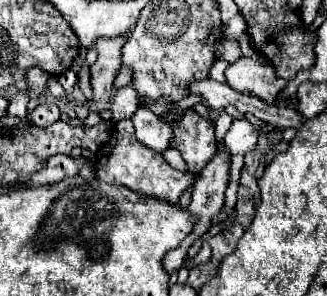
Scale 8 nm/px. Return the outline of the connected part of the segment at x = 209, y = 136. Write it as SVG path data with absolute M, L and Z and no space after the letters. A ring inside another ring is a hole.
M194 110L172 112L170 116L164 118L164 122L168 122L170 128L174 130L172 146L180 150L182 158L188 164L188 170L192 170L194 176L198 176L206 162L216 152L214 124L198 116ZM176 116L180 116L180 122L174 122Z

